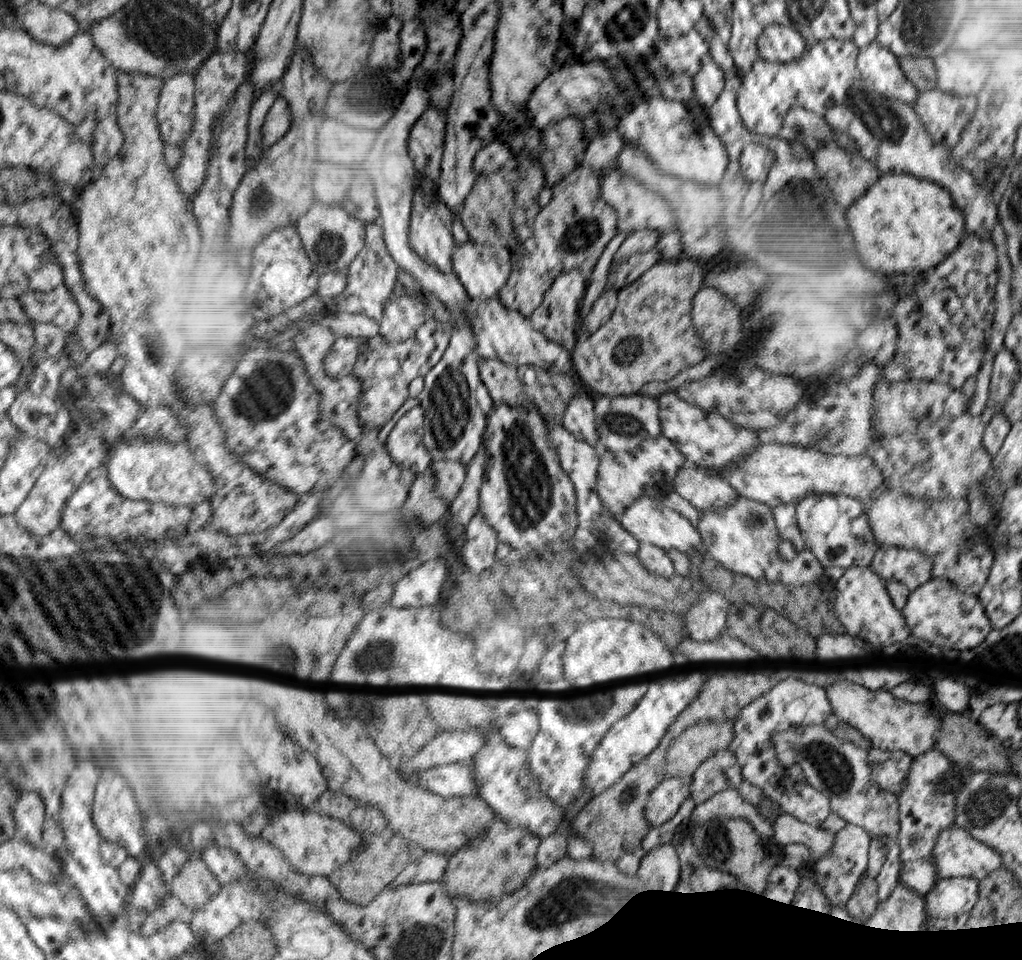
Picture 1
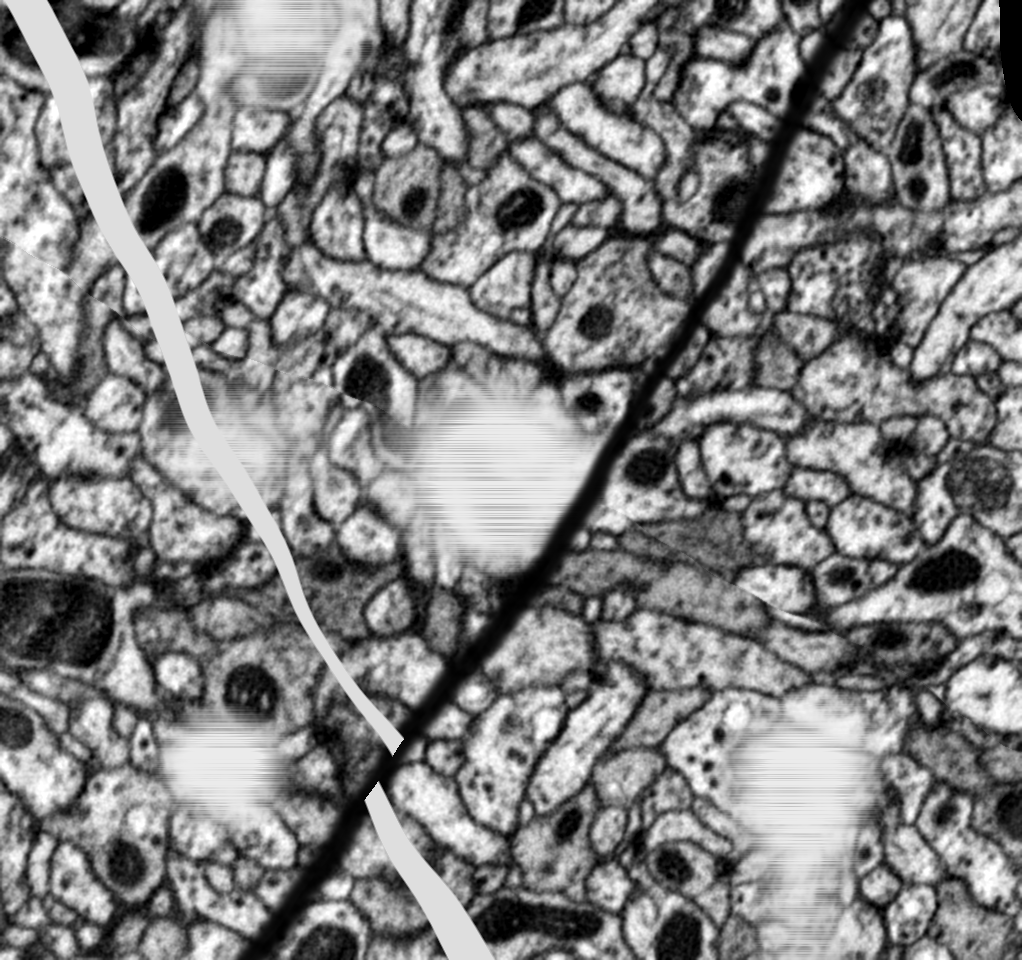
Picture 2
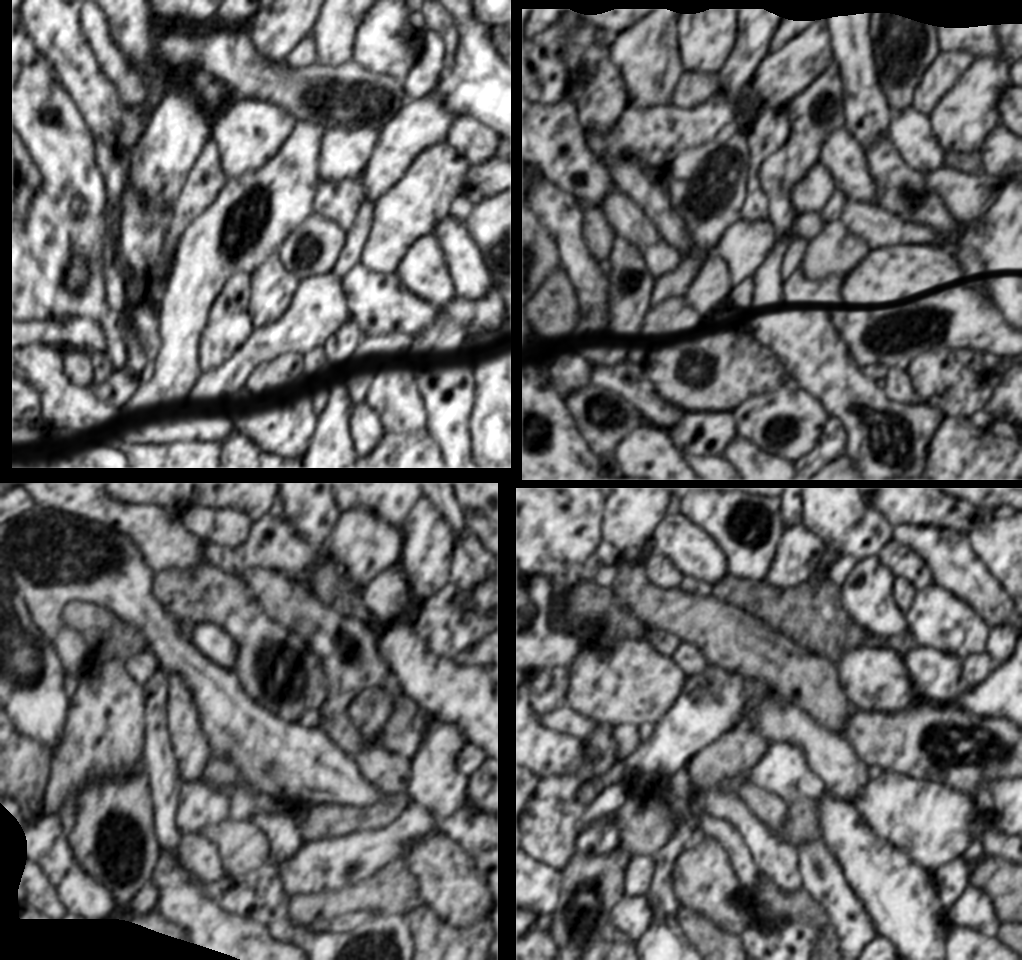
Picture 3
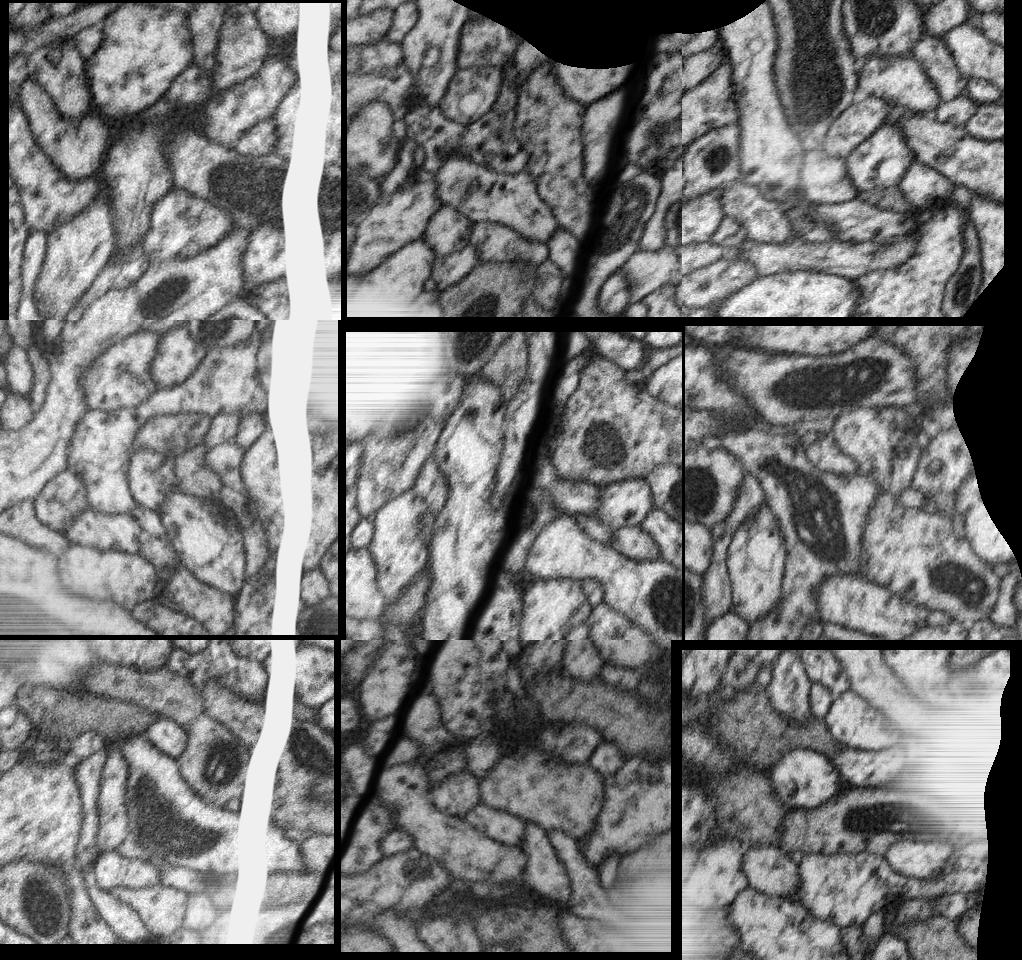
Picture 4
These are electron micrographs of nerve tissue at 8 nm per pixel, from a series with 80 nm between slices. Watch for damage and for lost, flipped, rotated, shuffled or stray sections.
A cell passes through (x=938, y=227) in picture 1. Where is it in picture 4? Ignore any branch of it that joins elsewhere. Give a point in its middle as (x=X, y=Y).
(x=796, y=309)

